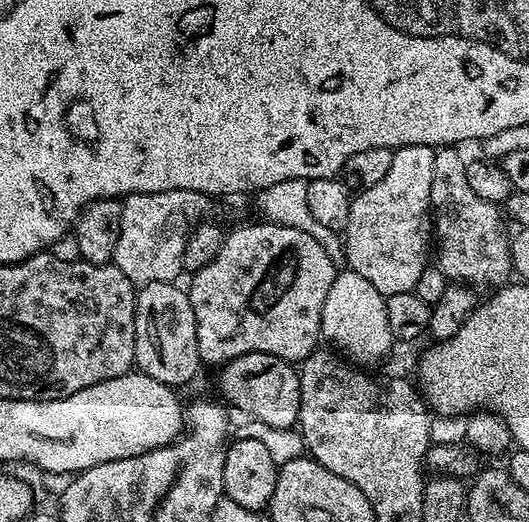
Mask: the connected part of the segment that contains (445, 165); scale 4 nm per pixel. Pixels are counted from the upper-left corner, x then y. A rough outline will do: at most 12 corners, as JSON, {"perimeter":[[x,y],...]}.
{"perimeter":[[435,150],[434,261],[449,282],[495,291],[513,276],[501,210],[466,157]]}

